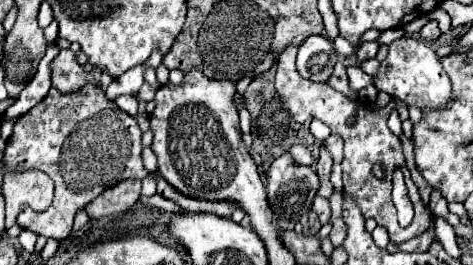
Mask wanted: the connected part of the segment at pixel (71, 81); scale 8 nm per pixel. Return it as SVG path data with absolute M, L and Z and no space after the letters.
M62 49L52 61L52 87L60 93L78 91L86 81L94 81L94 75L86 73L74 59L74 51Z

